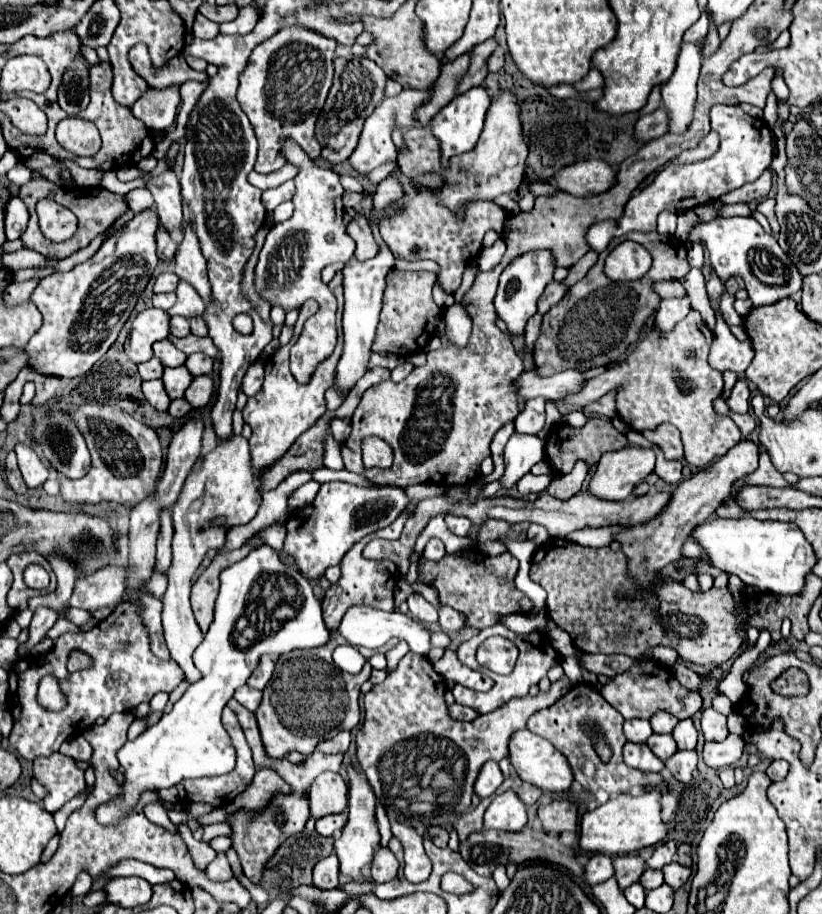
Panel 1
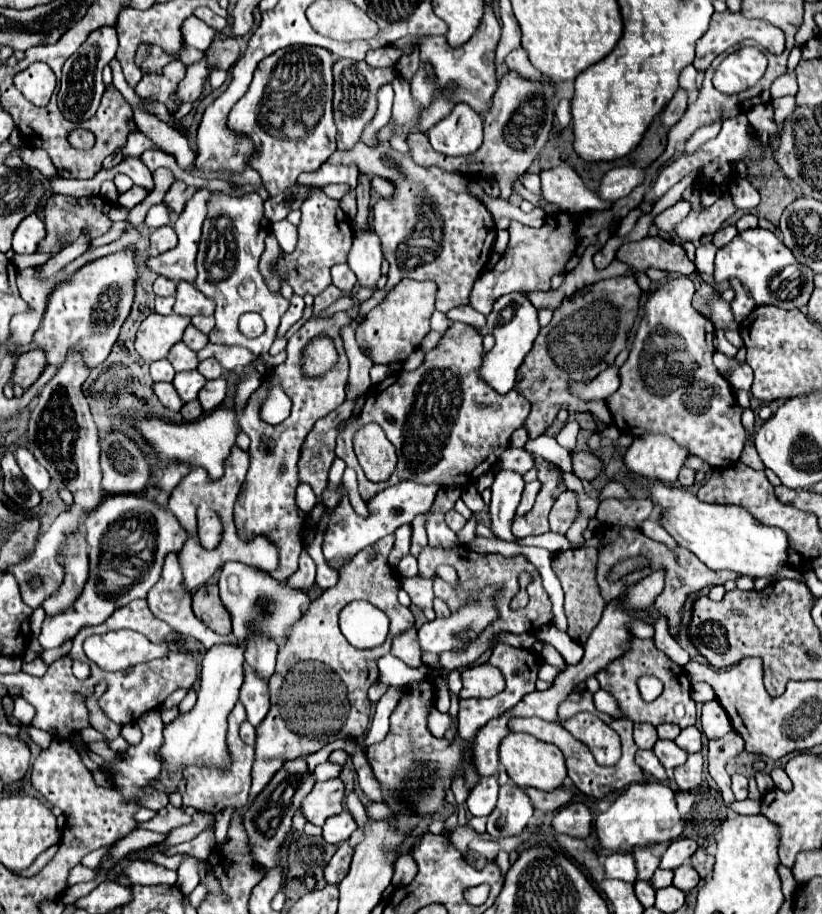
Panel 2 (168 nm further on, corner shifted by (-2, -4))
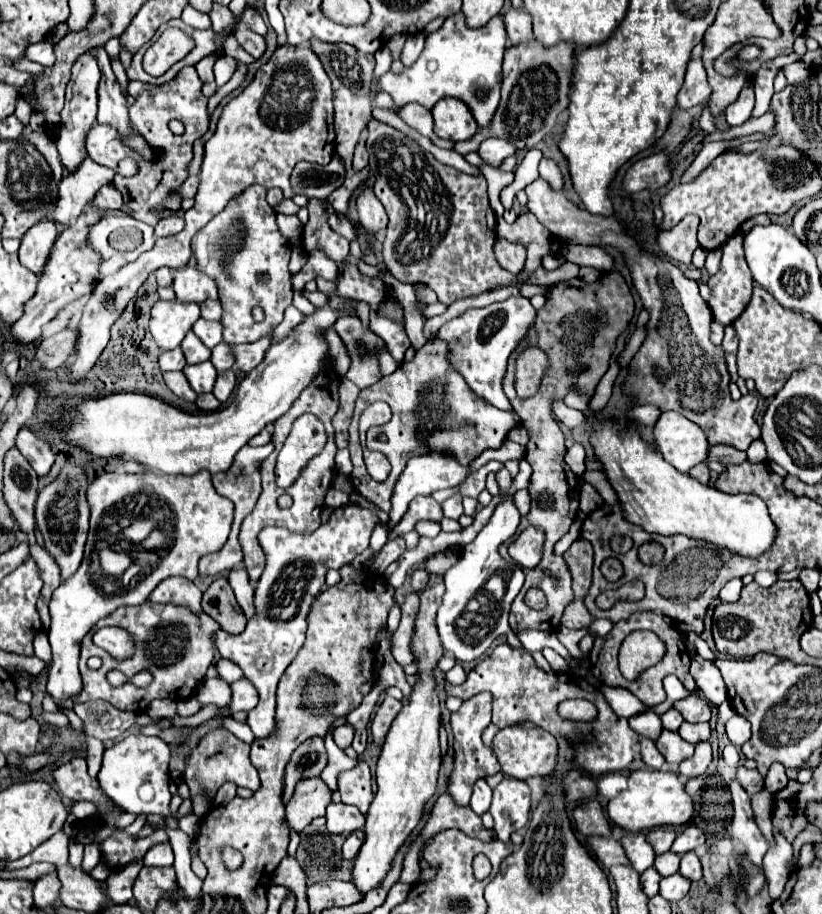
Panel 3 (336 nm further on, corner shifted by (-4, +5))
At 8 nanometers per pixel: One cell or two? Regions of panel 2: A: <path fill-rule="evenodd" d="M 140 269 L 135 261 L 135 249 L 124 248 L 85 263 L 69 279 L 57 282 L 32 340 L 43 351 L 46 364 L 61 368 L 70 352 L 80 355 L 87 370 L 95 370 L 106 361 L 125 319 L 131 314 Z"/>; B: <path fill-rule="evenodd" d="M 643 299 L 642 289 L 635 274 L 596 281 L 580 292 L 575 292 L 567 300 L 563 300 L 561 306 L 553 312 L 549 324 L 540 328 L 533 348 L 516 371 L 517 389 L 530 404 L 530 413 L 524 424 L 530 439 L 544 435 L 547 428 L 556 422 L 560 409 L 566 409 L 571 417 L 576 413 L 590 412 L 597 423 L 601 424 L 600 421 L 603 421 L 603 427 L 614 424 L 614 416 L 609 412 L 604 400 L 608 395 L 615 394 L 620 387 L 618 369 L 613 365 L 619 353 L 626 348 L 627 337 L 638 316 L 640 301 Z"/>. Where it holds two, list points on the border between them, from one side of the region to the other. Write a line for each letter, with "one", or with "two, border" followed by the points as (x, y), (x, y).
A: one
B: two, border (612, 366), (590, 380), (572, 379), (567, 384), (567, 390), (574, 398), (603, 400)

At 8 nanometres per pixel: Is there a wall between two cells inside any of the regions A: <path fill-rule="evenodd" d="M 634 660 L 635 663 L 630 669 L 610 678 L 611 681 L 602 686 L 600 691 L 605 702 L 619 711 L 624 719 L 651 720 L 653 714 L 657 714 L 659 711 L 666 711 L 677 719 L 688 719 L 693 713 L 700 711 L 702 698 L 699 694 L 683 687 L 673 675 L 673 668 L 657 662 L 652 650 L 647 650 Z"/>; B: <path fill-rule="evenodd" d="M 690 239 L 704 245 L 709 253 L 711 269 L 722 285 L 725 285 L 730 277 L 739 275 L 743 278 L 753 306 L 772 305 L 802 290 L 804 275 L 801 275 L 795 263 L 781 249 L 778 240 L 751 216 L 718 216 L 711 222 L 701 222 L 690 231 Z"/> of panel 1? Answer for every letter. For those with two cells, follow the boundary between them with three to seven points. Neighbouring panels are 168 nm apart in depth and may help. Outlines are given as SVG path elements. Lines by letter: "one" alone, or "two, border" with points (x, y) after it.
A: one
B: one

